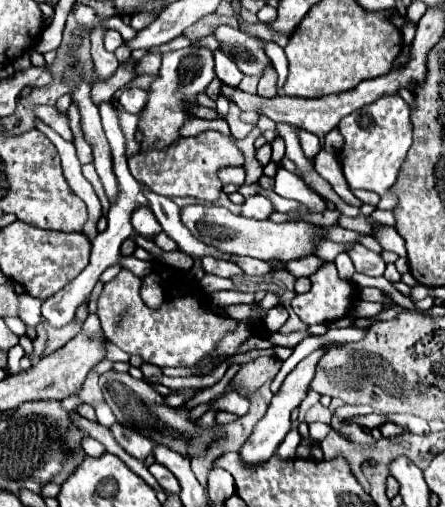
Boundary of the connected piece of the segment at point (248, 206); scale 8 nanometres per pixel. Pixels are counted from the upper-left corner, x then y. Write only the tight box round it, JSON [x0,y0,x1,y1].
[241,194,275,220]

